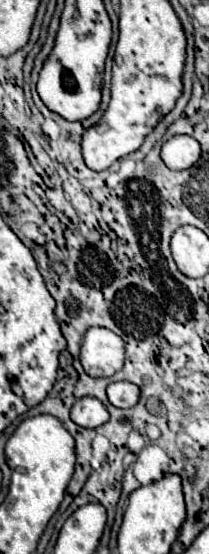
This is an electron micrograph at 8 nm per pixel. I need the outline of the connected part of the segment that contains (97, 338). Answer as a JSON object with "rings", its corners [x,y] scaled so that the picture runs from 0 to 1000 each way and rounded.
{"rings":[[[435,590],[388,623],[388,659],[435,681],[531,681],[598,655],[598,623],[502,590]]]}

